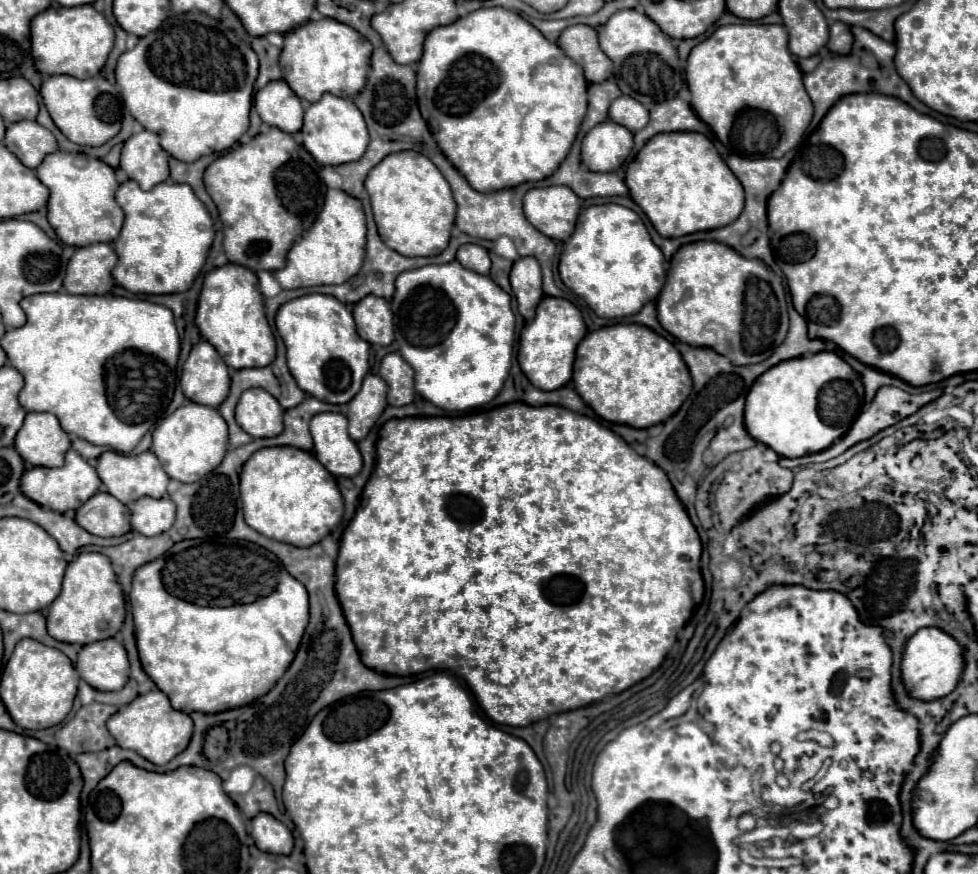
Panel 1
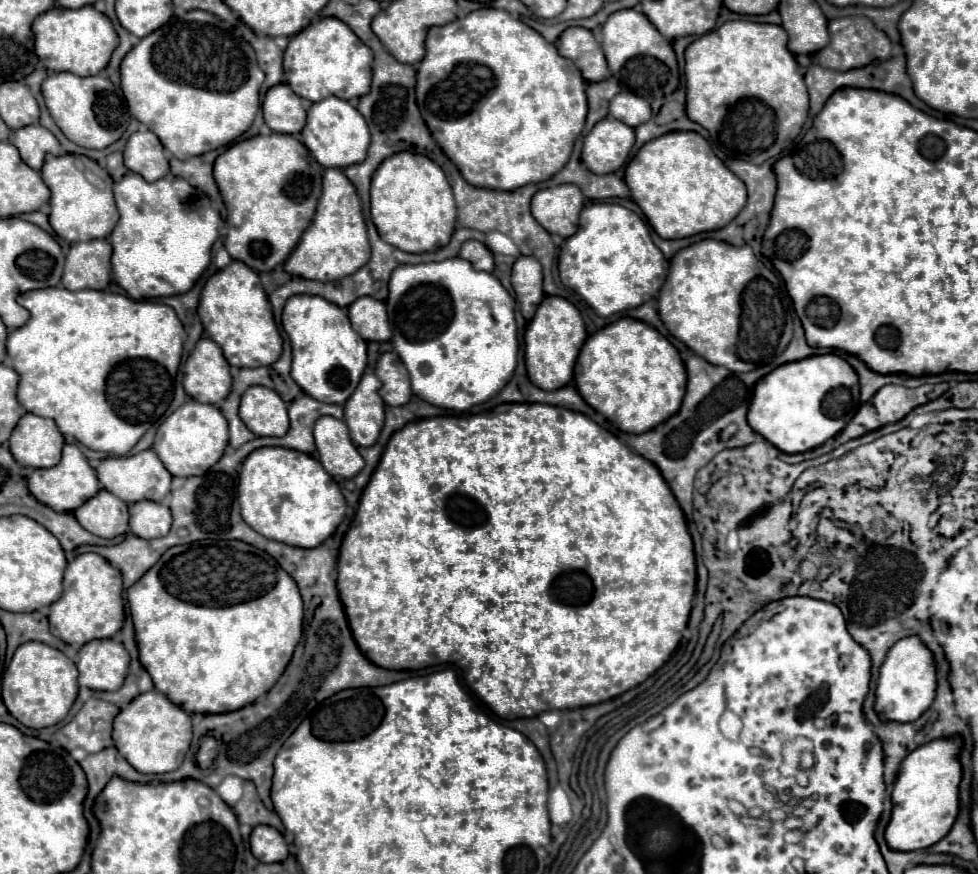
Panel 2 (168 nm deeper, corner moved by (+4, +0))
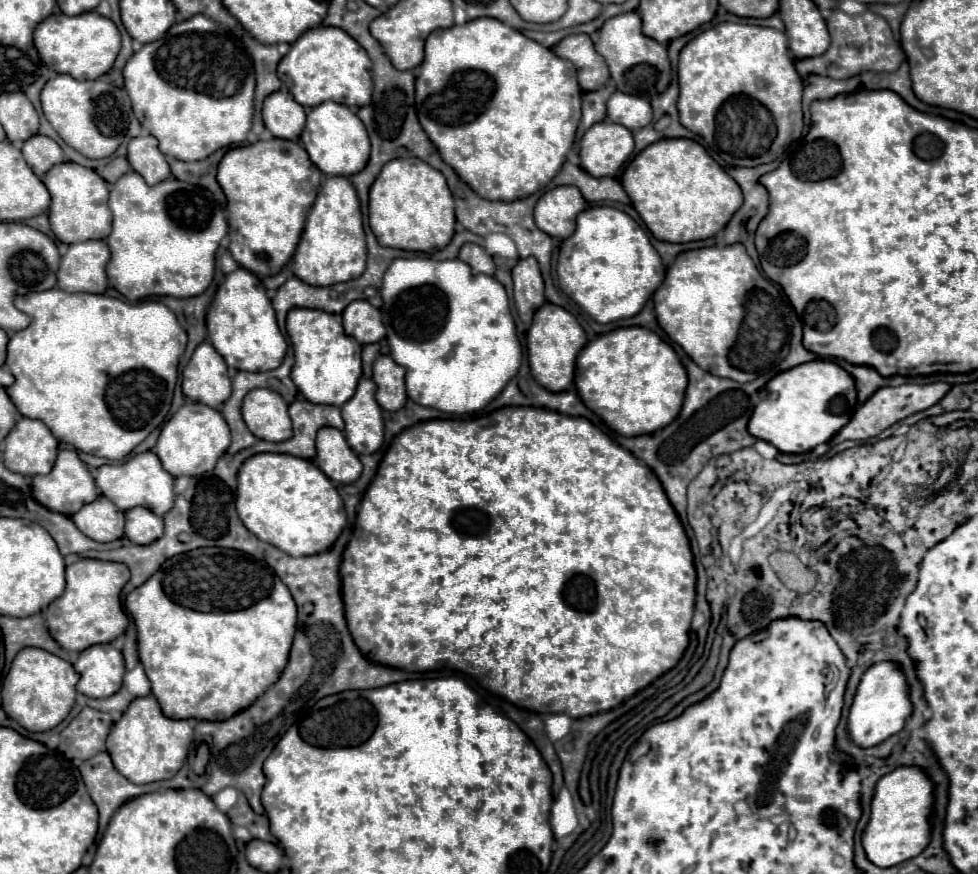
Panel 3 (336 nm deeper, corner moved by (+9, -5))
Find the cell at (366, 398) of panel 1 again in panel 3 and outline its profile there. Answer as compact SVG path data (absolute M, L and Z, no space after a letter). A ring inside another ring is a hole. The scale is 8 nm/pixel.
M362 377L358 381L358 389L352 399L342 405L342 419L346 423L344 435L354 453L374 453L382 445L384 425L382 425L382 409L376 399L376 383L372 379Z

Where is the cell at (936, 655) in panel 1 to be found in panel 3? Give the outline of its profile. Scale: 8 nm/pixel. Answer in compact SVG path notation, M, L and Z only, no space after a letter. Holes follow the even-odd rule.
M876 663L866 671L862 677L854 703L850 707L848 715L848 731L854 743L860 747L874 747L888 739L890 735L896 735L912 715L912 703L910 703L910 685L906 683L904 671L898 667L898 663Z

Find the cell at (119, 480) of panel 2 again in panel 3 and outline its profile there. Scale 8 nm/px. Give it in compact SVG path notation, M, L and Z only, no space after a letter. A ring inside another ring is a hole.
M152 451L138 453L124 463L102 465L96 471L94 479L96 479L96 487L100 489L100 493L106 495L122 511L128 511L128 509L140 505L140 507L154 511L156 515L164 515L174 505L174 491L172 491L174 477L162 469L160 459Z

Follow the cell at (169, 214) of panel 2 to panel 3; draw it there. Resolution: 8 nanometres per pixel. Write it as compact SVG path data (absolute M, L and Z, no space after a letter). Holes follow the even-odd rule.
M128 171L118 179L110 191L108 207L114 215L114 227L106 243L110 247L110 261L106 265L108 284L120 291L128 301L138 301L144 297L194 297L206 291L214 277L214 255L220 239L226 235L228 223L224 211L216 205L212 193L204 187L196 187L174 177L150 187L144 179Z

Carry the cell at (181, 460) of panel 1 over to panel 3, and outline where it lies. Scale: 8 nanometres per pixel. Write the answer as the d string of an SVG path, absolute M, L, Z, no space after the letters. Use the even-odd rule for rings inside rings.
M186 401L162 427L154 453L158 455L162 467L172 477L182 477L182 475L194 477L210 471L220 459L220 455L228 449L228 445L230 445L230 429L226 427L226 421L222 419L220 411L206 407L202 403Z

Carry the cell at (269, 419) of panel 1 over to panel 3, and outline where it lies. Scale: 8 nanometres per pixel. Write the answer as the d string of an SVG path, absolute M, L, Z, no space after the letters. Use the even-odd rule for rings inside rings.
M252 389L242 403L242 417L258 439L286 441L292 435L288 405L272 389Z

